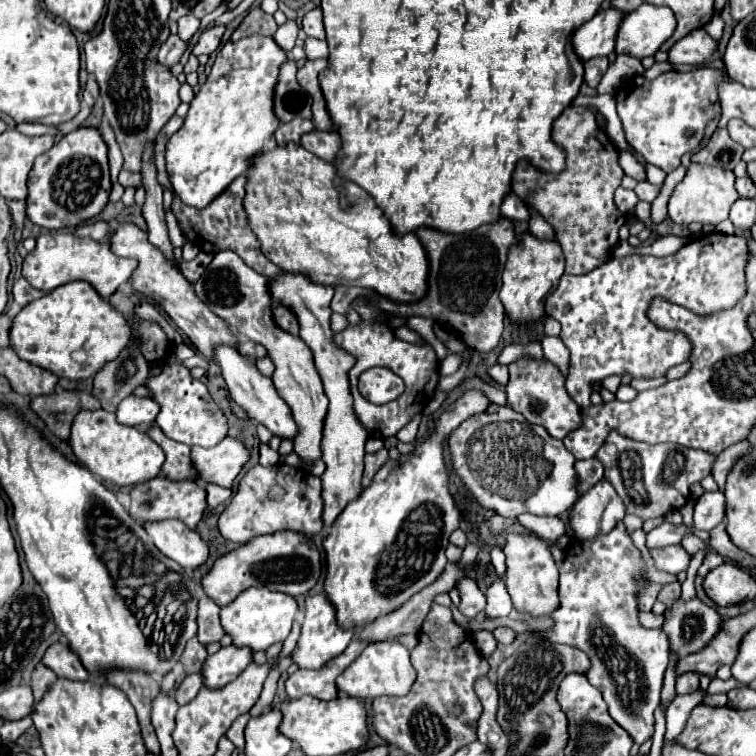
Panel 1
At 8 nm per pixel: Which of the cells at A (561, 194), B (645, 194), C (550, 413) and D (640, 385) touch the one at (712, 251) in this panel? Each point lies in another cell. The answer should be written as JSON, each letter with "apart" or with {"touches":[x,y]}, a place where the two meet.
{"A":{"touches":[589,270]},"B":"apart","C":{"touches":[571,396]},"D":{"touches":[648,378]}}

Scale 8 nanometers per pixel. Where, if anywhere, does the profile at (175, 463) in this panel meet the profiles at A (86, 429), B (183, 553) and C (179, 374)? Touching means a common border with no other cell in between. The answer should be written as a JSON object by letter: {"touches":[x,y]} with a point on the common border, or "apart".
{"A":{"touches":[158,446]},"B":"apart","C":{"touches":[170,437]}}

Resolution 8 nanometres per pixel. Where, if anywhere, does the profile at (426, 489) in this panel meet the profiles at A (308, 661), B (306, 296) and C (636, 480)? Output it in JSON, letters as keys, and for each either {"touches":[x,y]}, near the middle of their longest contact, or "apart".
{"A":{"touches":[336,615]},"B":{"touches":[346,506]},"C":"apart"}

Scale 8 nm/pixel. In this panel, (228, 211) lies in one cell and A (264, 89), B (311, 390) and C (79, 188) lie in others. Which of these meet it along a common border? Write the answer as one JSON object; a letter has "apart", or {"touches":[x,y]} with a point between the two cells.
{"A":{"touches":[211,200]},"B":{"touches":[242,260]},"C":"apart"}

